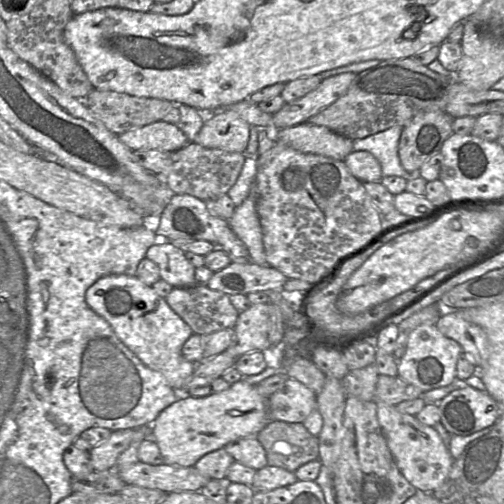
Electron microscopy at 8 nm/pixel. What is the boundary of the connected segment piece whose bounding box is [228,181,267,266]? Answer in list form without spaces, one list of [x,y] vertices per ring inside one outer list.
[[[256,184],[251,188],[248,197],[235,208],[234,214],[228,221],[231,230],[246,245],[250,260],[261,266],[267,265],[263,246],[263,234],[256,210]]]

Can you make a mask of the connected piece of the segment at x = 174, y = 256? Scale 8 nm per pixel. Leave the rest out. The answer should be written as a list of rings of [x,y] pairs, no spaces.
[[[170,243],[154,244],[146,257],[157,264],[160,278],[173,287],[196,285],[195,267],[186,259],[184,251]]]

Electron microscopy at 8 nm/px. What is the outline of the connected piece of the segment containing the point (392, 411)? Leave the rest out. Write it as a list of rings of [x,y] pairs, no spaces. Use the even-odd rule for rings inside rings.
[[[377,403],[377,418],[402,475],[417,490],[433,493],[444,483],[455,460],[436,429],[420,423],[413,415],[400,412],[396,406],[385,403]]]

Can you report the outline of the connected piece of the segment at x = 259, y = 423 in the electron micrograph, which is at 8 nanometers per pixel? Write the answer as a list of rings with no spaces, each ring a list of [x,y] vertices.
[[[241,379],[228,389],[206,397],[181,395],[166,407],[149,427],[150,437],[157,443],[165,464],[194,466],[205,454],[223,448],[227,443],[244,437],[256,437],[268,423],[268,398],[261,396],[256,388]]]

